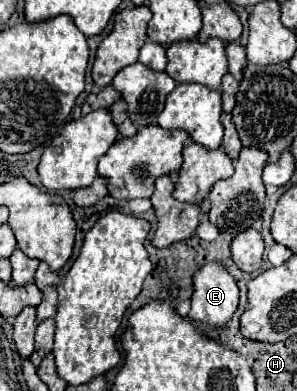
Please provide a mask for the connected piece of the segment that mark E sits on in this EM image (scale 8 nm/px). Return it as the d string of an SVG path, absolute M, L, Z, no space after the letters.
M218 263L204 265L194 275L194 295L190 307L190 321L198 327L208 325L222 329L238 309L238 287L234 277Z

